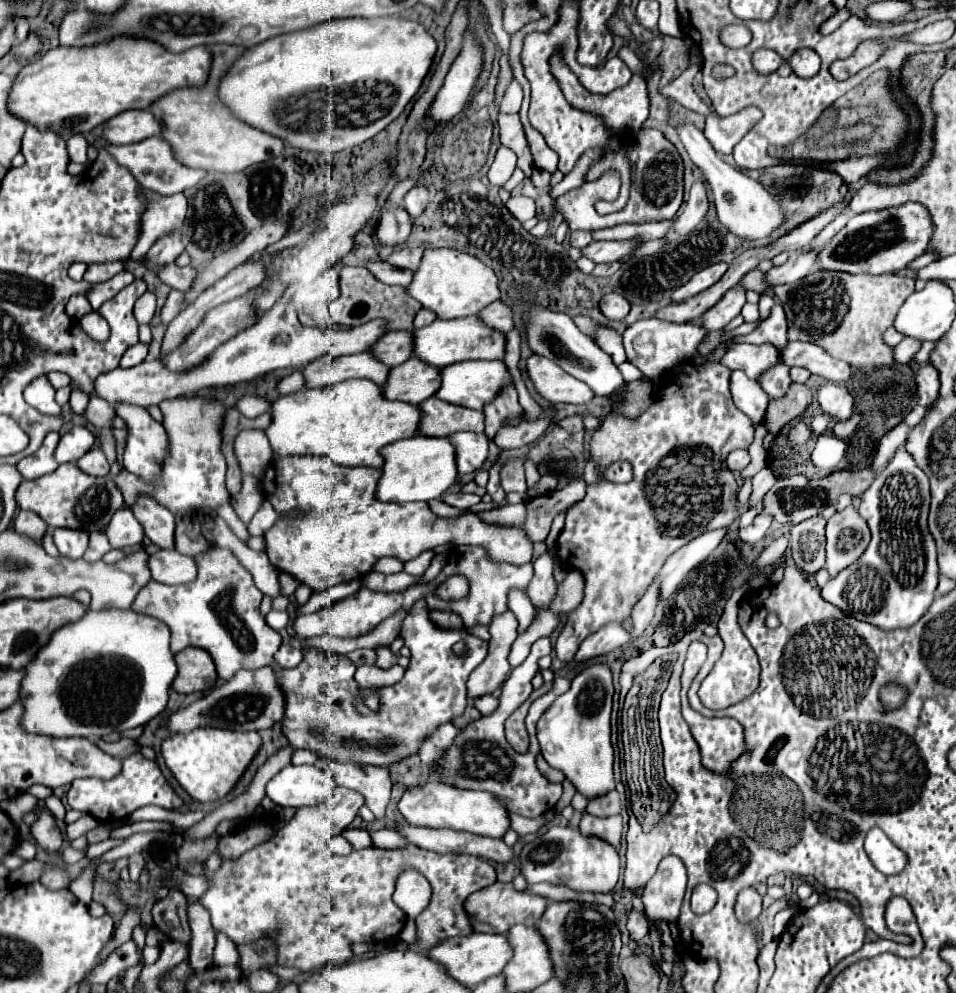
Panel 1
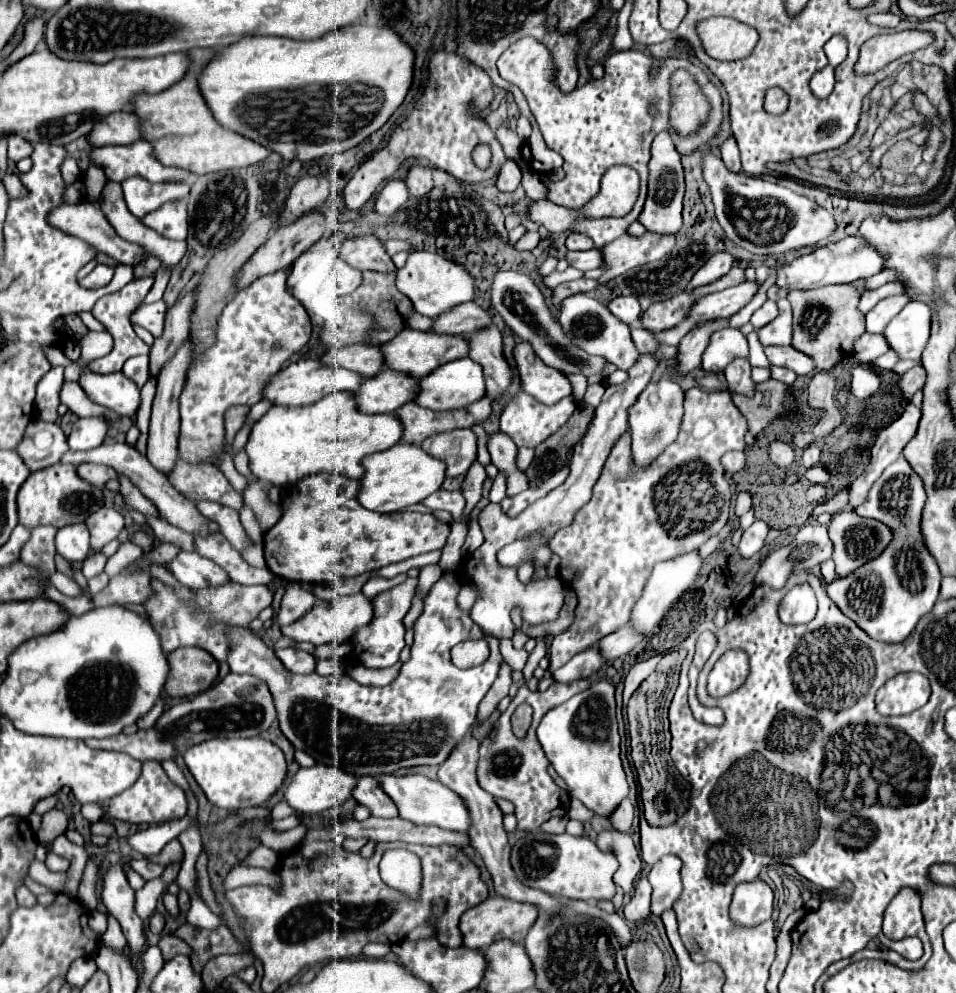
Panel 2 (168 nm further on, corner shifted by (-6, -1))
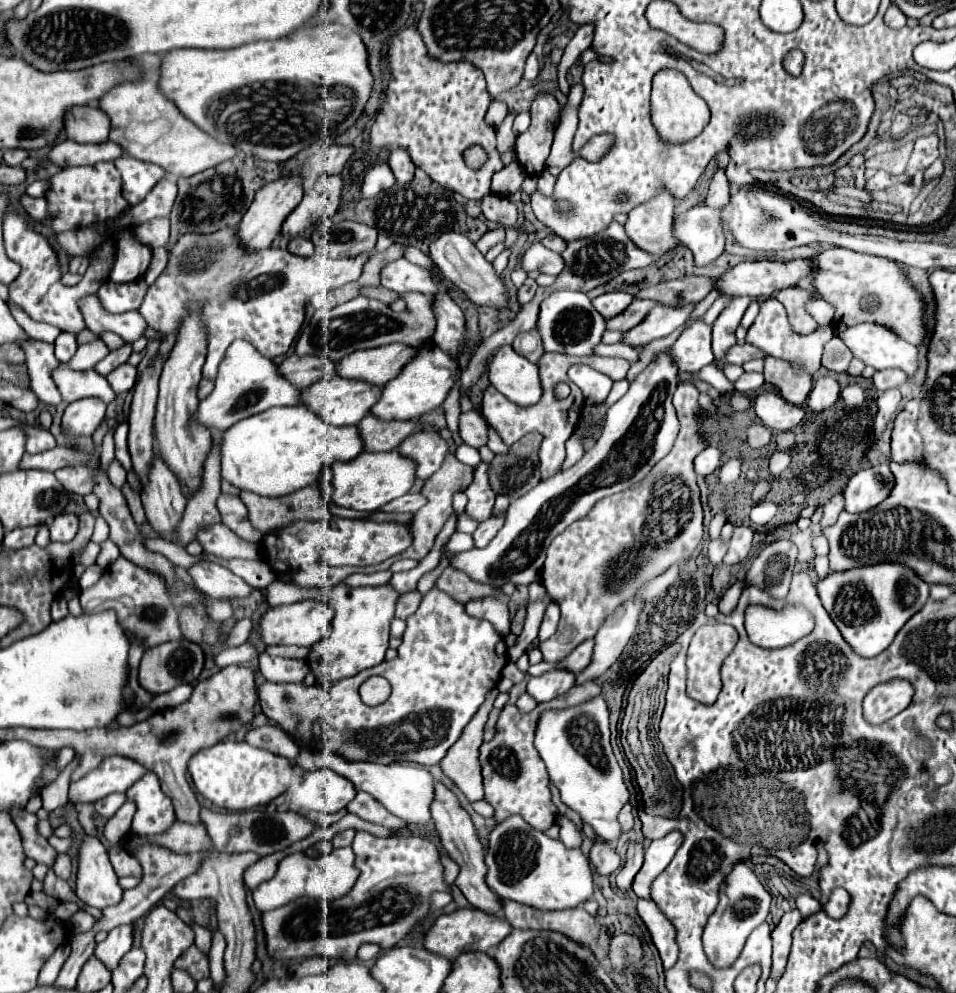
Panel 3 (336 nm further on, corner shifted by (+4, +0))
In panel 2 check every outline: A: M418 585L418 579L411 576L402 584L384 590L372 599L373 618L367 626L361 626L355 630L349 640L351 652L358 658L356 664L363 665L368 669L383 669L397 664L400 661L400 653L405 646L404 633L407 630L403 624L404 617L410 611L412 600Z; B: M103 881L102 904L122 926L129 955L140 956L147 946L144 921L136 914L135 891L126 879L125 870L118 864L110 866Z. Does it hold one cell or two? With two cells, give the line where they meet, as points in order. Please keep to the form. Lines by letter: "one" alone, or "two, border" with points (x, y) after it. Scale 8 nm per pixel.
A: one
B: one

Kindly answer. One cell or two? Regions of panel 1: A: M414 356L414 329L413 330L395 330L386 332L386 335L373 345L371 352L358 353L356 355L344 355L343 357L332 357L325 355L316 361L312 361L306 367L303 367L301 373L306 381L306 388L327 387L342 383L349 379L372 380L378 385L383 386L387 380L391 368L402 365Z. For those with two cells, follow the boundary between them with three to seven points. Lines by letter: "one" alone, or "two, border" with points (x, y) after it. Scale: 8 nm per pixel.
A: two, border (370, 352), (381, 360), (391, 367)

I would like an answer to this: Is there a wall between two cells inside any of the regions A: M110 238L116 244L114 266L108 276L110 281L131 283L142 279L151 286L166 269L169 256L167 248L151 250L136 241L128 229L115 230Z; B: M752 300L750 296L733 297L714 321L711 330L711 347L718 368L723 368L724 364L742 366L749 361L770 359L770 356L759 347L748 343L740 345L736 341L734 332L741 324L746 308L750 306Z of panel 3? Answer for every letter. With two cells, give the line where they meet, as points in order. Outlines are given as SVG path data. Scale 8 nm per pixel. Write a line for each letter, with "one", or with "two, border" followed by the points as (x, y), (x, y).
A: two, border (152, 250), (150, 262), (141, 278)
B: two, border (736, 344), (728, 351), (722, 362), (716, 363)

